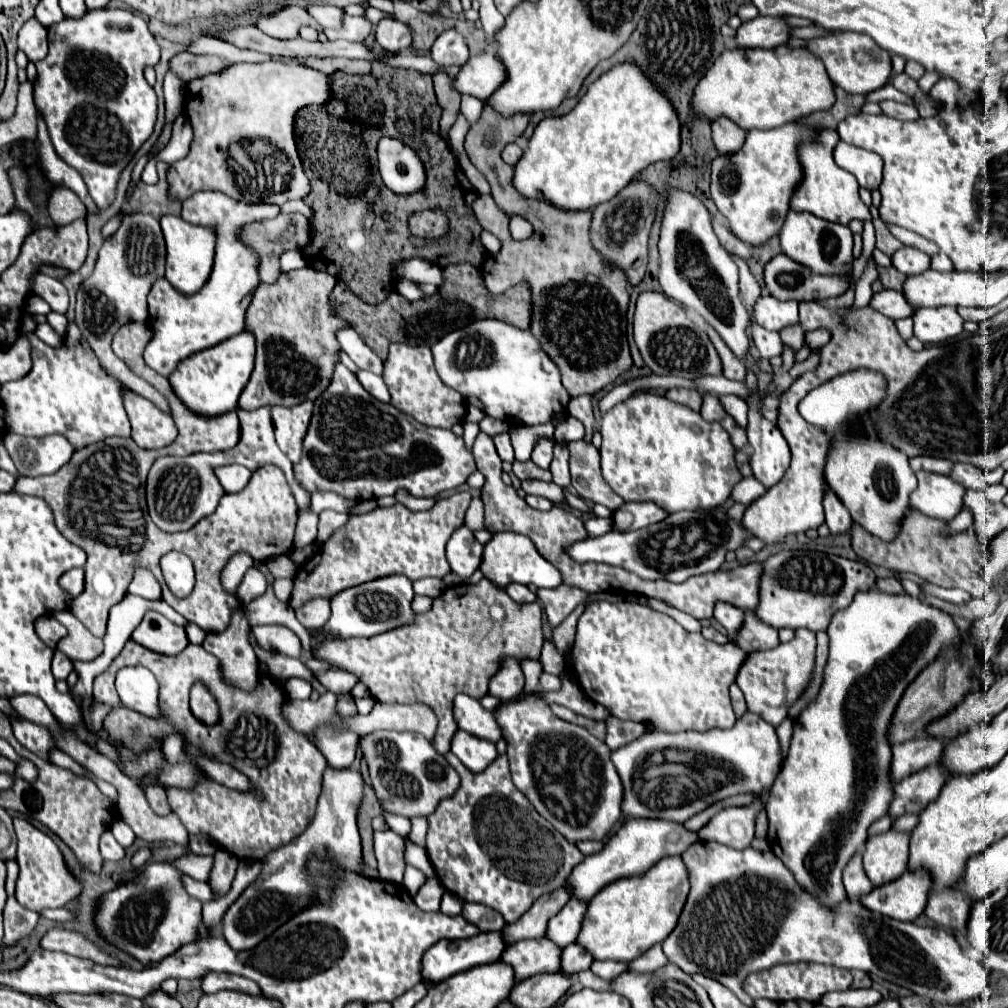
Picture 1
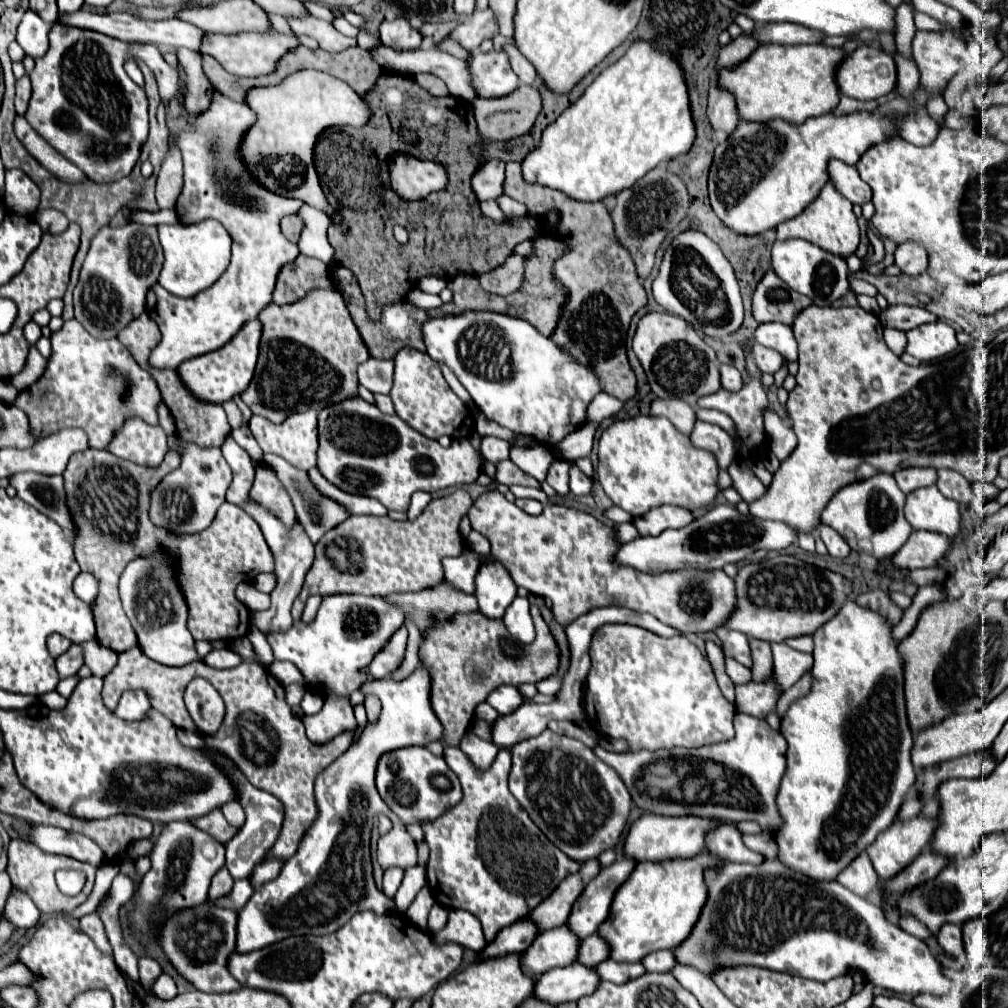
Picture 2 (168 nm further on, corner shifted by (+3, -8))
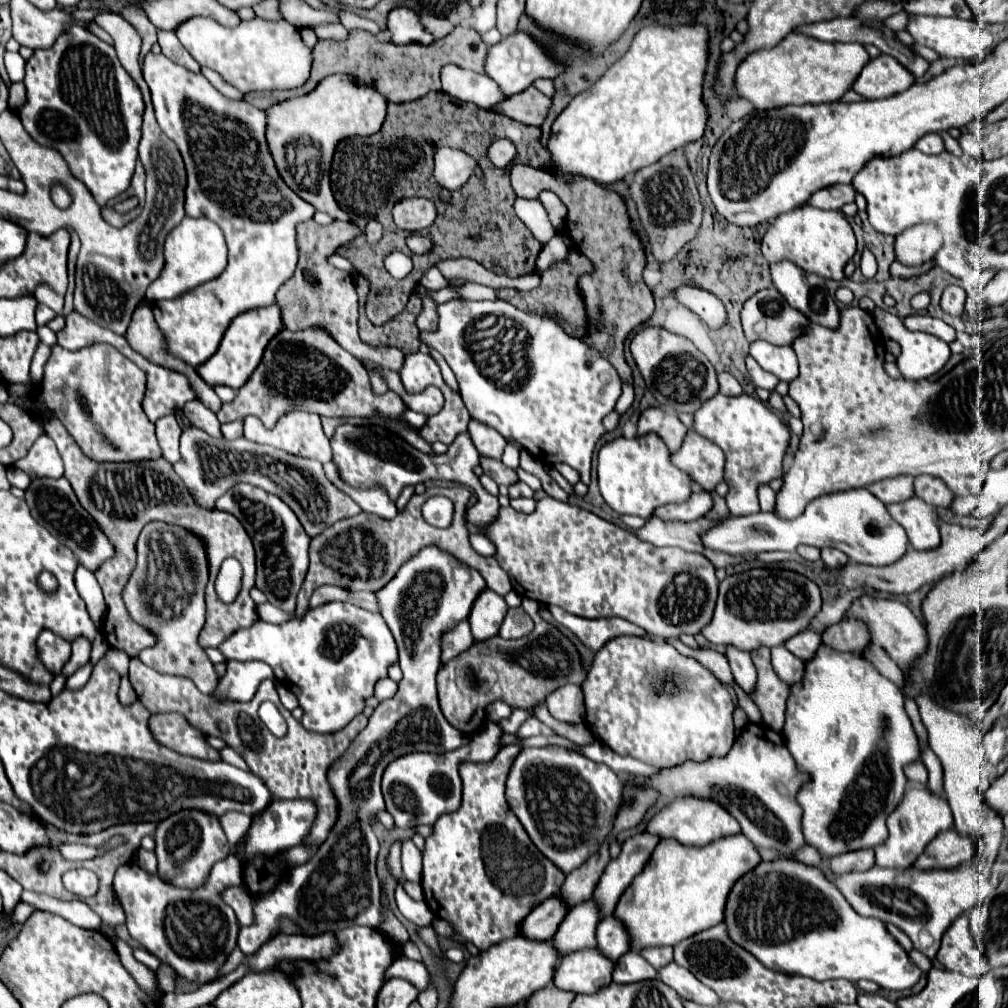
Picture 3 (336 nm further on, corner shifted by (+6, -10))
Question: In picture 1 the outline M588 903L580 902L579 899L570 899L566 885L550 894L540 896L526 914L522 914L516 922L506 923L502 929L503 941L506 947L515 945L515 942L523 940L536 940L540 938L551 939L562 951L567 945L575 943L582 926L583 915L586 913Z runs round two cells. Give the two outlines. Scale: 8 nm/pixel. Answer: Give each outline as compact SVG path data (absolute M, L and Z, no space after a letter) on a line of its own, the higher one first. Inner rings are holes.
M566 885L550 894L540 896L526 914L522 914L516 922L506 923L502 929L503 941L506 947L523 940L536 940L544 937L548 920L563 909L570 900Z
M570 899L557 915L548 920L544 938L551 939L562 951L567 945L575 943L582 926L583 915L588 903Z

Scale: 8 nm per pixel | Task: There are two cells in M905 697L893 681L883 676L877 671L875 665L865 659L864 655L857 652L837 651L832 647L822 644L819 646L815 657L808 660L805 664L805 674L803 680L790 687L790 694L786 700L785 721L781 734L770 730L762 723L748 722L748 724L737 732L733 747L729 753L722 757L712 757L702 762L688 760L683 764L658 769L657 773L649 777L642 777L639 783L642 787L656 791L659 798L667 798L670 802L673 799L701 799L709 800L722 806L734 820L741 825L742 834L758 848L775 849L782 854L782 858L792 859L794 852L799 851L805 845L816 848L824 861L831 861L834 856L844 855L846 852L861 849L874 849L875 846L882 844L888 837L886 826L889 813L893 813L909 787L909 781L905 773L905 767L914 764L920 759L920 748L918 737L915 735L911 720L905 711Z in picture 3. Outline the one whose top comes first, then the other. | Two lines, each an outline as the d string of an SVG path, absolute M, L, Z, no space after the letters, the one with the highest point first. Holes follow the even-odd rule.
M822 643L815 657L812 660L808 660L805 664L803 680L790 687L790 694L786 700L785 721L781 735L782 739L784 739L785 747L789 749L789 753L795 761L797 771L805 776L805 783L800 786L796 794L797 803L802 811L800 828L806 845L816 848L819 851L819 855L826 862L831 861L834 856L844 855L846 852L866 848L874 849L875 846L882 844L888 837L887 817L901 803L901 799L910 785L904 769L920 759L918 737L915 735L911 720L905 711L904 702L905 697L902 689L889 680L889 678L879 673L875 665L865 659L864 655L857 652L837 651Z
M748 722L737 732L733 747L725 756L663 767L652 776L642 777L639 783L656 791L659 798L665 796L667 802L692 798L717 803L737 820L742 834L755 847L778 850L782 858L792 859L794 852L806 845L800 828L802 811L796 799L805 776L797 771L782 735L762 723Z

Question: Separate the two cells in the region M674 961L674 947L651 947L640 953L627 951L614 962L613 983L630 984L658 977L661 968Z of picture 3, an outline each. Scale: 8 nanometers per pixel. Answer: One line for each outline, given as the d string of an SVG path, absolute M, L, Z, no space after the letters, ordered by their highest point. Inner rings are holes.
M651 947L641 950L640 956L645 958L646 963L657 971L674 961L674 947Z
M627 951L614 962L612 981L619 984L642 982L658 977L658 973L640 953Z

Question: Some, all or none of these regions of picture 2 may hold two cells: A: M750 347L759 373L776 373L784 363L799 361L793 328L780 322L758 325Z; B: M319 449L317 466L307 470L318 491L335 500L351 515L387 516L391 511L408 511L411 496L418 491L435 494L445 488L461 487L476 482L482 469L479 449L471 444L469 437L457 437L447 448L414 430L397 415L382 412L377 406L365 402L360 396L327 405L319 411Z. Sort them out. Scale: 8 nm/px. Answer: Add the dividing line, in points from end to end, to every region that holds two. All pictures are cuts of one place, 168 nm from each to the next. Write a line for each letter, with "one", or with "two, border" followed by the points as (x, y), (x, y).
A: two, border (754, 342), (774, 350), (785, 362)
B: two, border (317, 466), (319, 471), (333, 484), (349, 493), (375, 497), (388, 511)

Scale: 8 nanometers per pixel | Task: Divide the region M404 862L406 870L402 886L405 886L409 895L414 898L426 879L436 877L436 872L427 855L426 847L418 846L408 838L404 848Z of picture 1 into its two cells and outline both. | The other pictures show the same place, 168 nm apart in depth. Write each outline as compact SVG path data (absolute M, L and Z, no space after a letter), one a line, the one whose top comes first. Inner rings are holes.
M408 838L404 848L404 862L406 866L413 866L413 868L420 870L426 876L426 879L436 877L436 872L427 855L426 847L418 846Z
M406 866L406 870L404 872L404 878L402 881L402 886L405 886L405 889L408 890L409 895L412 898L417 894L417 891L425 884L426 876L417 870L417 868L413 868L413 866Z

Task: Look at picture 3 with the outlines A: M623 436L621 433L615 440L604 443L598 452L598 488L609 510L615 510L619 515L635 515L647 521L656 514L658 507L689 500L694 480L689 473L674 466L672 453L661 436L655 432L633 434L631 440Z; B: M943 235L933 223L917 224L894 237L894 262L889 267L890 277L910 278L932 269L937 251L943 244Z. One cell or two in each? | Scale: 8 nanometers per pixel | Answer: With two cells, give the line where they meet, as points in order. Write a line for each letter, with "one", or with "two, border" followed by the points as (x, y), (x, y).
A: one
B: two, border (894, 261), (896, 260), (910, 266), (920, 266), (928, 261), (933, 261)

